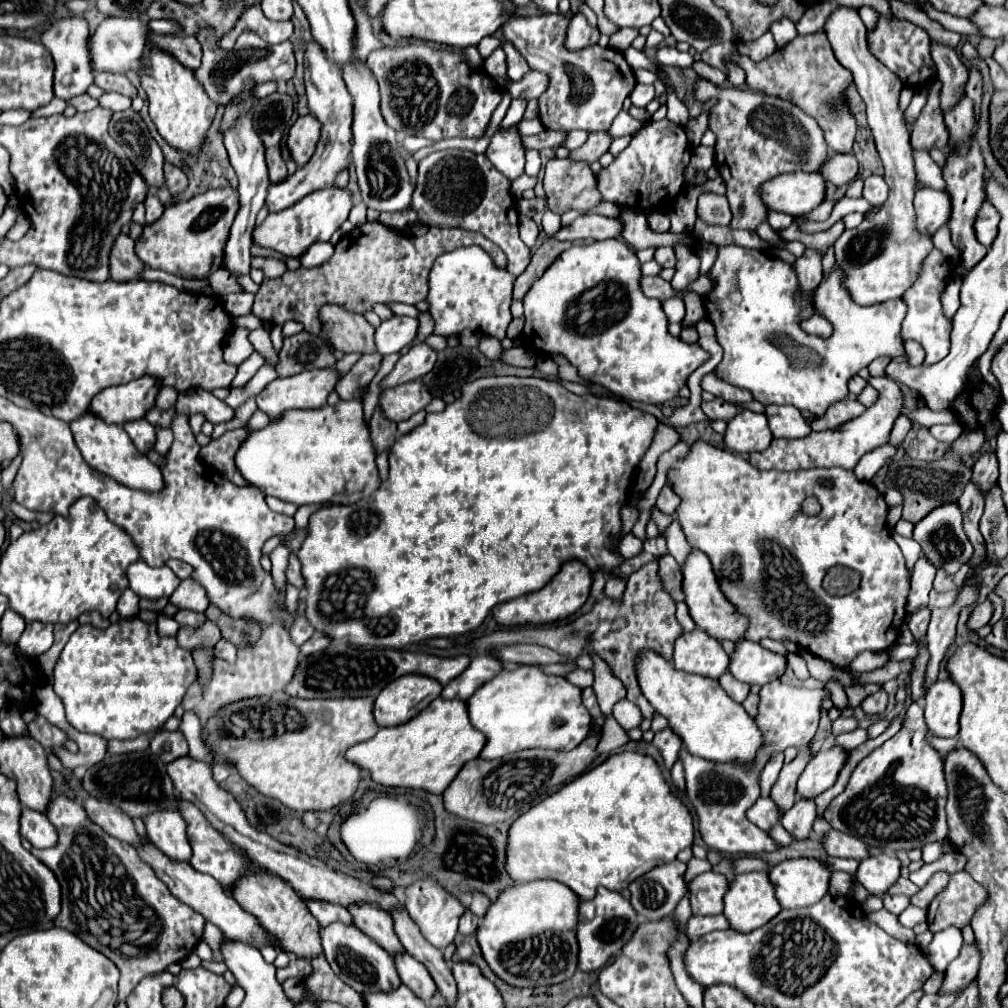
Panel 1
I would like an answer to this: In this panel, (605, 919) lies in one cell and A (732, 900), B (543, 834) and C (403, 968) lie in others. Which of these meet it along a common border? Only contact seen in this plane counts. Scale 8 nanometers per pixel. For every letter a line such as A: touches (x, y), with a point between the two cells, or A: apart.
A: apart
B: touches (598, 889)
C: apart

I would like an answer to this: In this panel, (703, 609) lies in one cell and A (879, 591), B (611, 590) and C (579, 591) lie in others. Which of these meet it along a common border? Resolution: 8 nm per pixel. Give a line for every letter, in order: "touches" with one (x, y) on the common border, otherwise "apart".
A: touches (722, 590)
B: apart
C: apart

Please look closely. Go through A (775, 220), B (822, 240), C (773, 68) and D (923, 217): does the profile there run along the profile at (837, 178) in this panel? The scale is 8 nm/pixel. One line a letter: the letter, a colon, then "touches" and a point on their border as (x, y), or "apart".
A: apart
B: apart
C: touches (841, 152)
D: apart

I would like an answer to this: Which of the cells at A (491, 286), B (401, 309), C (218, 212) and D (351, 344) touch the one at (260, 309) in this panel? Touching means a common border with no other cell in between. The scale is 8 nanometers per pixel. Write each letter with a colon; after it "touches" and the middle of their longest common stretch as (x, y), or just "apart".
A: touches (458, 248)
B: touches (401, 302)
C: apart
D: touches (335, 304)

